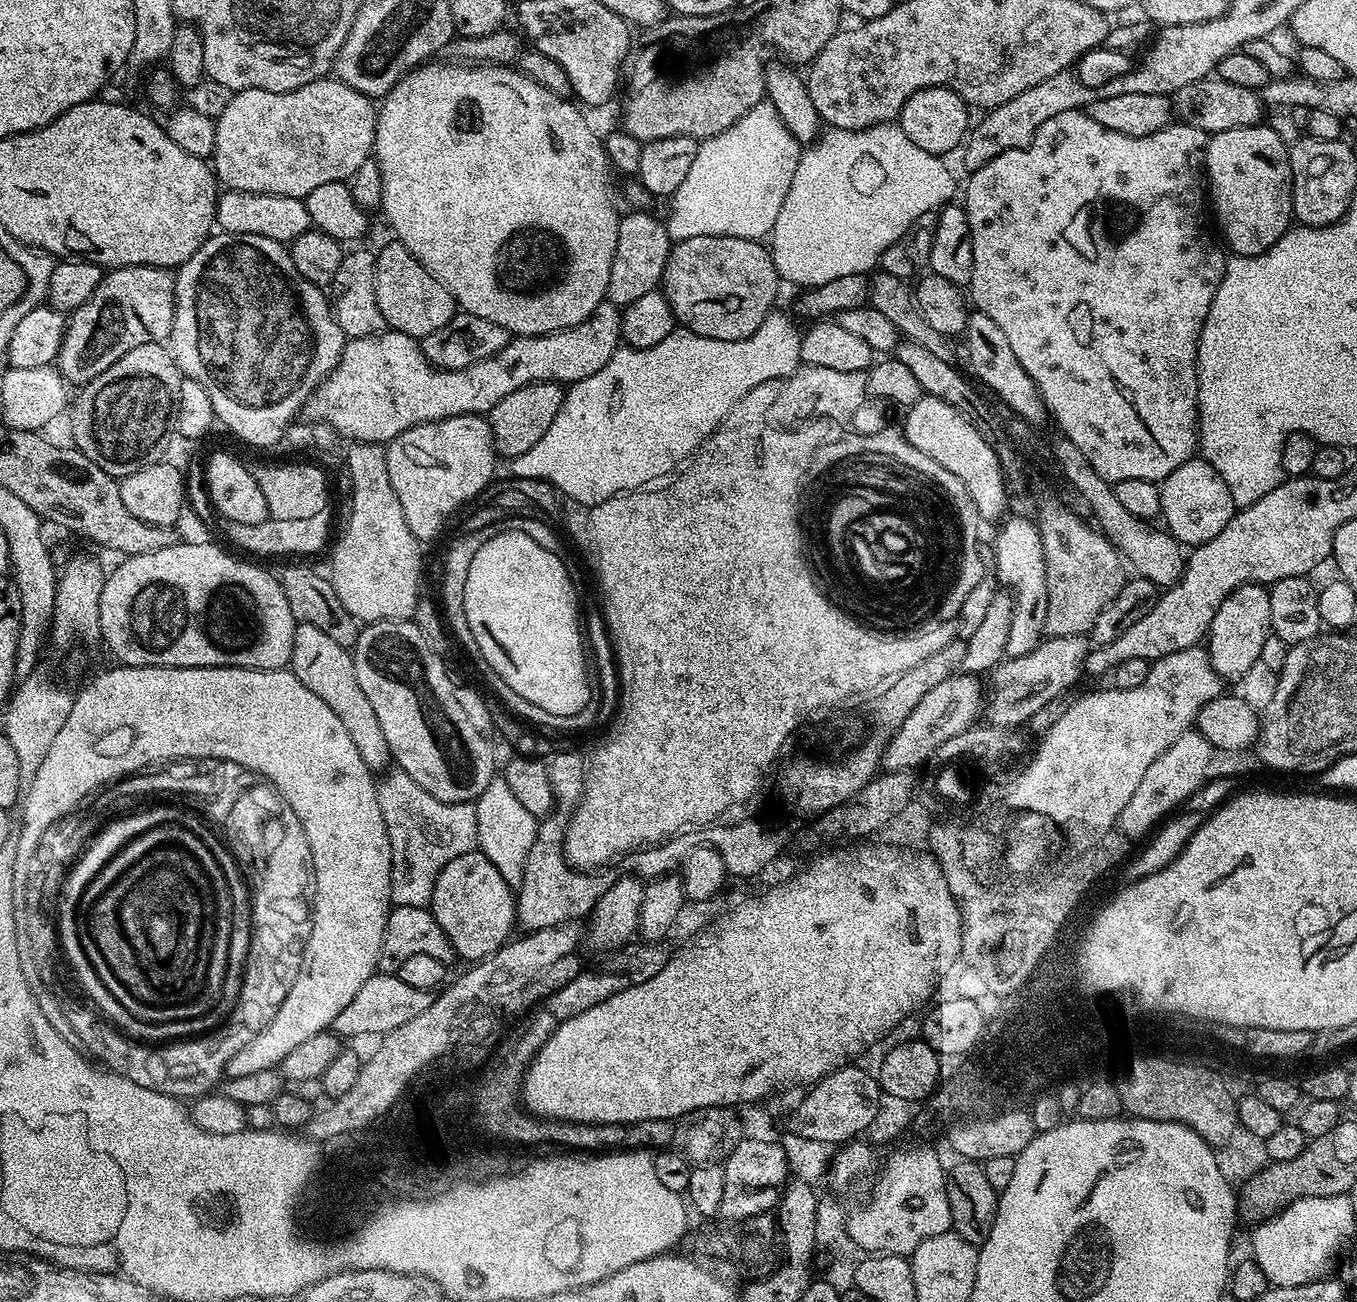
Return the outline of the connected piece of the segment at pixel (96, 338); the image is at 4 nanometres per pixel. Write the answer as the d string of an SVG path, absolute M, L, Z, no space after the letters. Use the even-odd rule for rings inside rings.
M130 266L101 275L98 290L67 317L58 371L65 381L83 386L114 366L134 346L159 344L172 334L176 313L176 278L167 268Z

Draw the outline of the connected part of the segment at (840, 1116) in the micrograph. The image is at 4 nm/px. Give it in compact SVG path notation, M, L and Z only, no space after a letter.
M845 1066L822 1078L817 1086L801 1100L796 1110L795 1131L799 1136L812 1139L827 1146L843 1146L867 1133L878 1114L880 1104L880 1081L864 1068Z

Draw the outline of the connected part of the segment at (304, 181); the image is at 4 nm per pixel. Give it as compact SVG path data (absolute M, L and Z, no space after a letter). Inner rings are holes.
M335 78L315 80L289 92L247 88L235 93L226 110L215 119L214 175L225 189L233 192L257 192L303 200L310 190L325 182L347 182L354 170L370 159L376 142L377 115L377 105L369 97Z

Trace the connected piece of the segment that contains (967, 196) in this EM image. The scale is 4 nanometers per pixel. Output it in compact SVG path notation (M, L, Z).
M1073 110L1066 114L1054 114L1054 118L1038 126L1031 144L998 154L998 158L986 162L986 166L967 177L968 189L964 192L962 207L970 222L974 250L971 303L975 311L986 314L986 318L1002 326L1018 362L1022 362L1026 374L1034 378L1047 415L1056 419L1060 427L1057 429L1070 438L1082 454L1086 454L1094 470L1098 470L1098 474L1113 486L1130 478L1163 482L1174 469L1182 466L1182 462L1193 459L1198 448L1196 355L1214 294L1218 294L1218 286L1224 277L1226 263L1226 256L1220 253L1221 245L1218 240L1216 245L1204 221L1209 139L1209 133L1179 122L1173 122L1149 136L1130 138L1126 134L1118 134L1118 130L1106 130L1106 126L1094 122L1087 111Z

